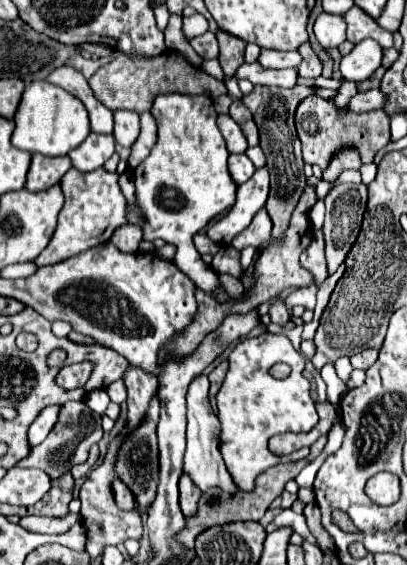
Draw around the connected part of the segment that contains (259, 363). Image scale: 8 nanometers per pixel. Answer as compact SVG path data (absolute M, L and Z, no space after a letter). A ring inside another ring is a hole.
M264 332L256 338L244 338L242 342L236 344L236 348L230 354L230 368L226 374L226 380L216 396L218 402L218 420L220 420L220 454L224 458L224 464L232 476L232 480L236 482L236 486L242 492L250 492L256 486L256 476L262 474L264 470L280 464L280 462L296 462L308 456L308 448L302 448L298 452L292 452L290 456L274 456L268 450L268 440L274 434L282 434L282 432L310 432L316 422L318 422L318 414L316 414L316 406L310 398L310 382L302 376L304 372L304 356L300 356L292 342L282 336L282 334L270 334ZM276 362L286 362L292 372L286 380L276 380L270 376L270 368Z

